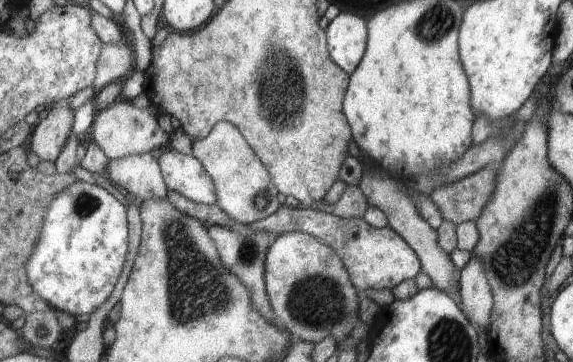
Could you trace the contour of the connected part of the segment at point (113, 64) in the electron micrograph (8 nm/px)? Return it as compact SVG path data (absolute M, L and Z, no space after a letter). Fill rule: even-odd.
M105 44L96 61L92 87L96 92L110 82L125 80L135 70L132 47L126 44Z

